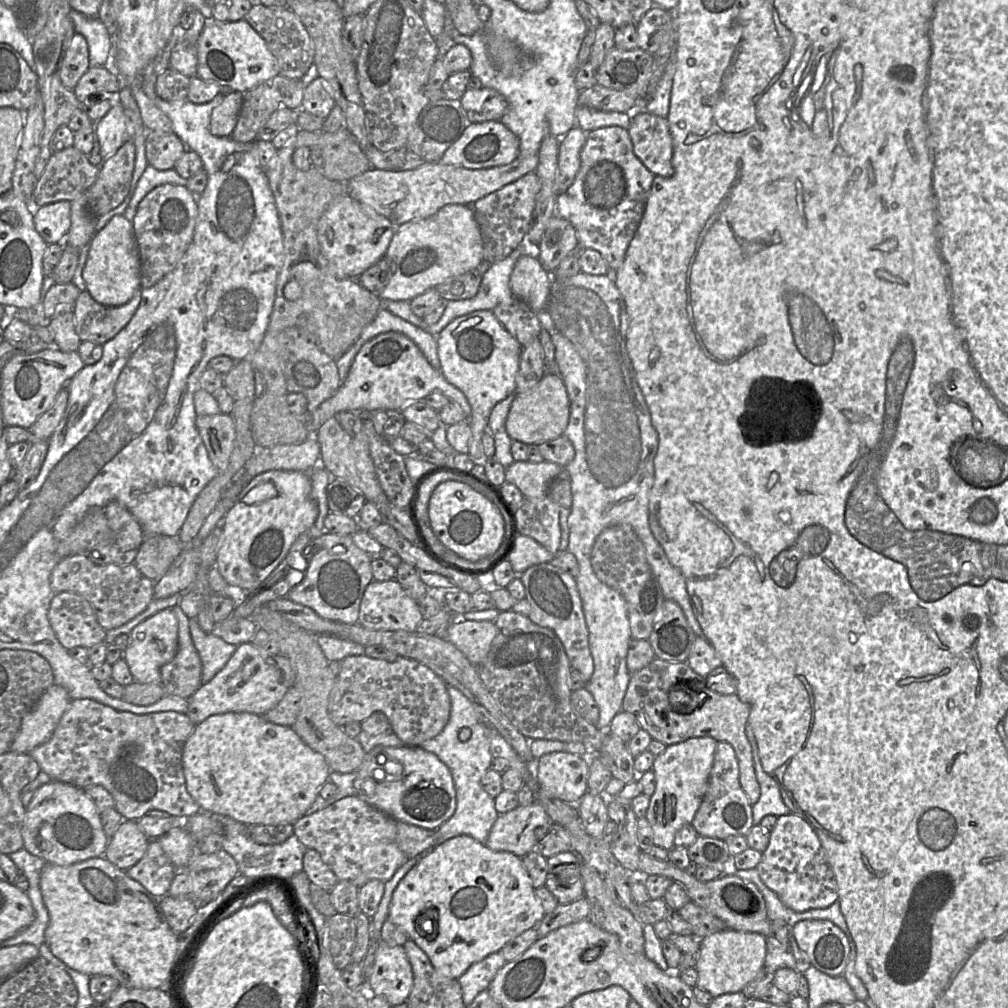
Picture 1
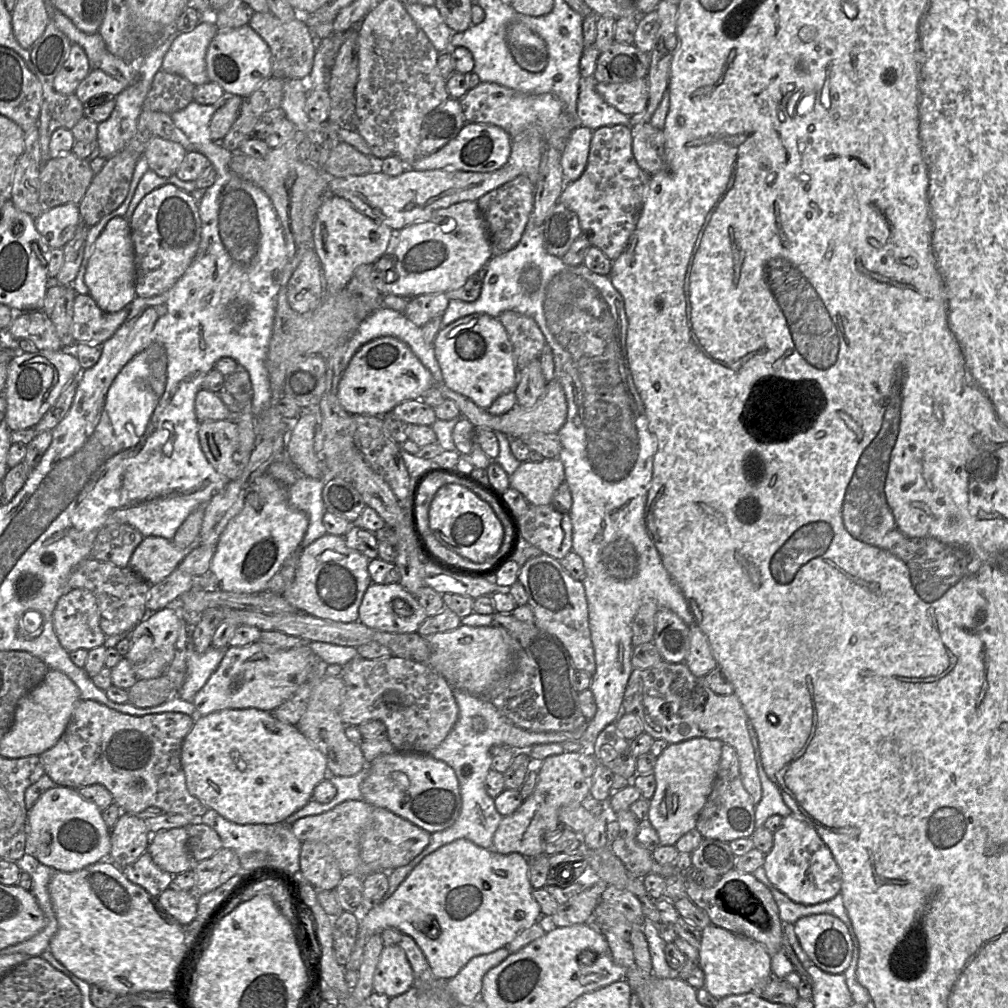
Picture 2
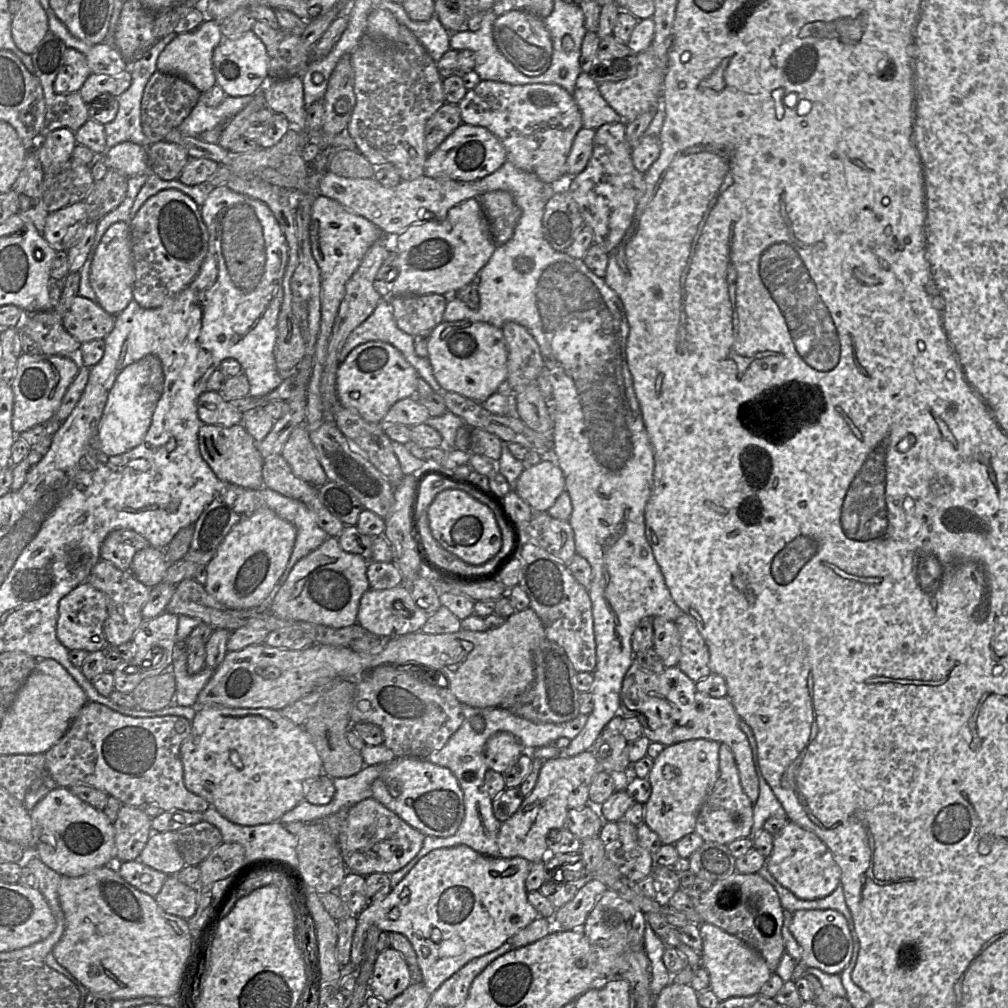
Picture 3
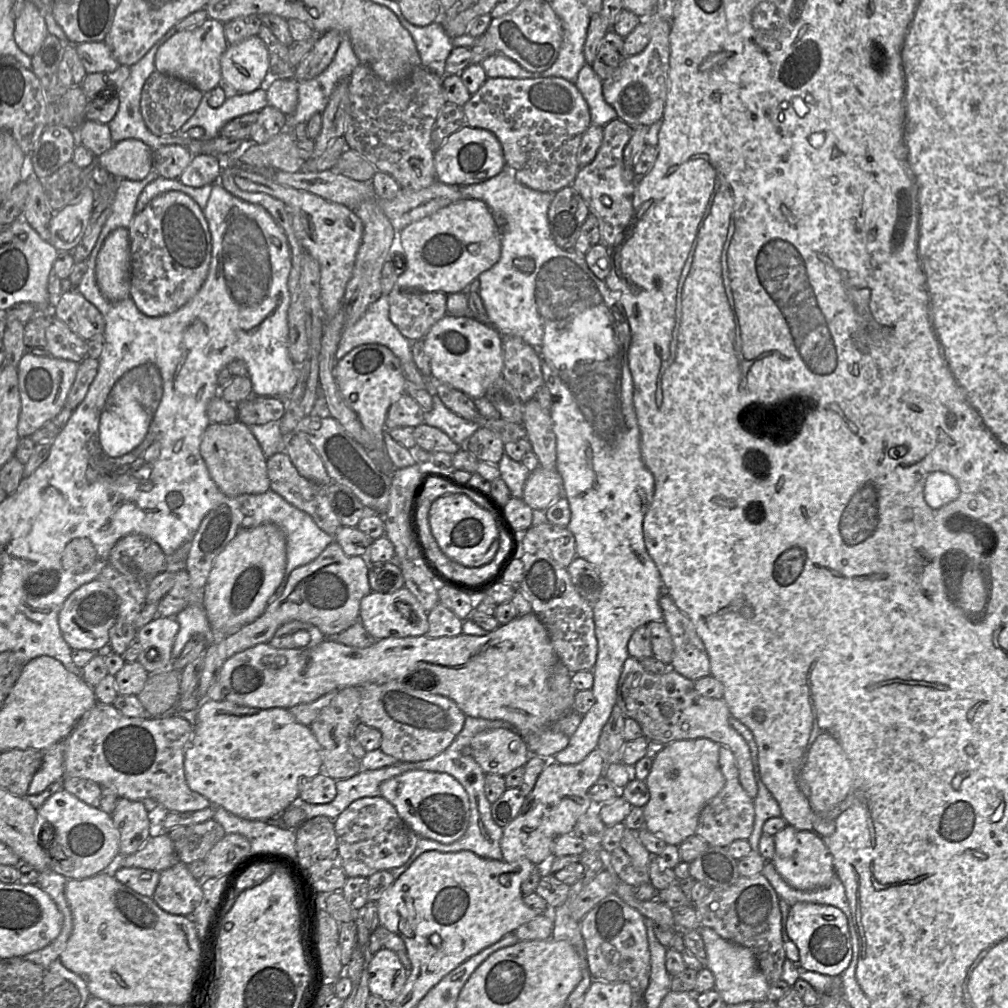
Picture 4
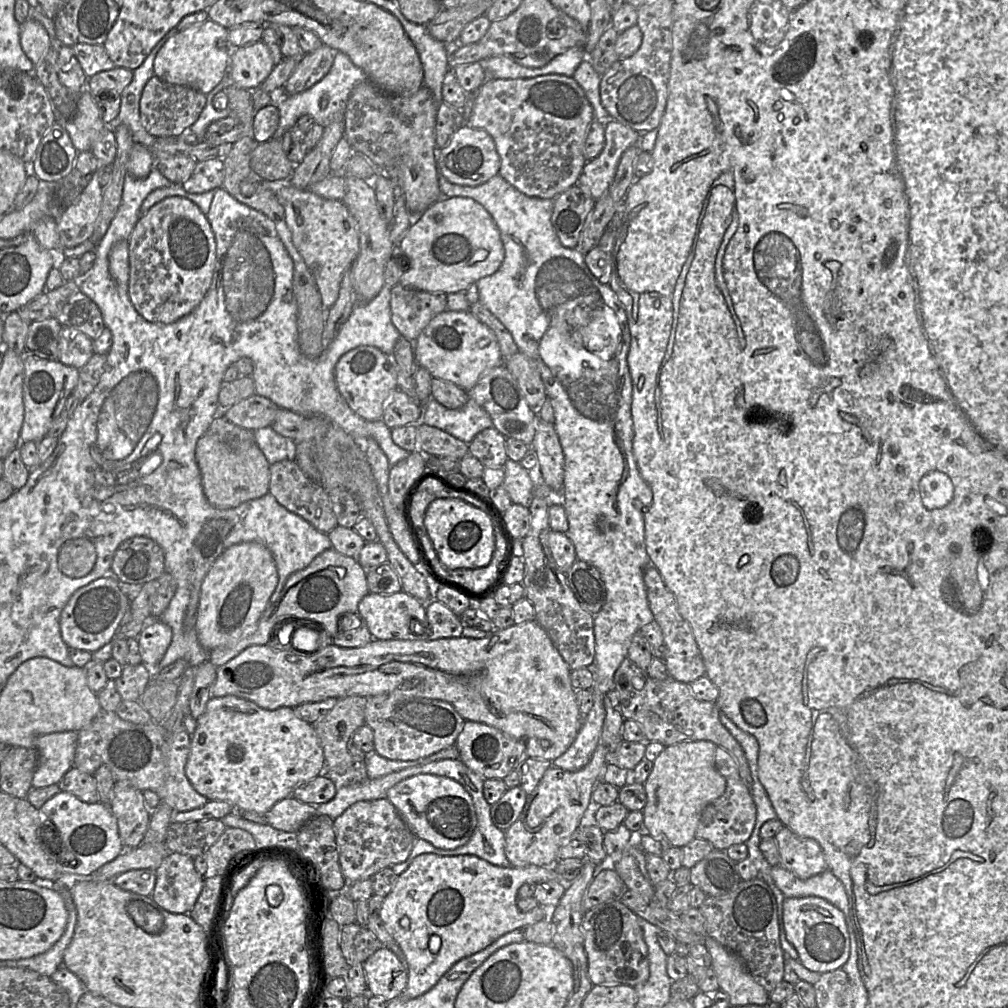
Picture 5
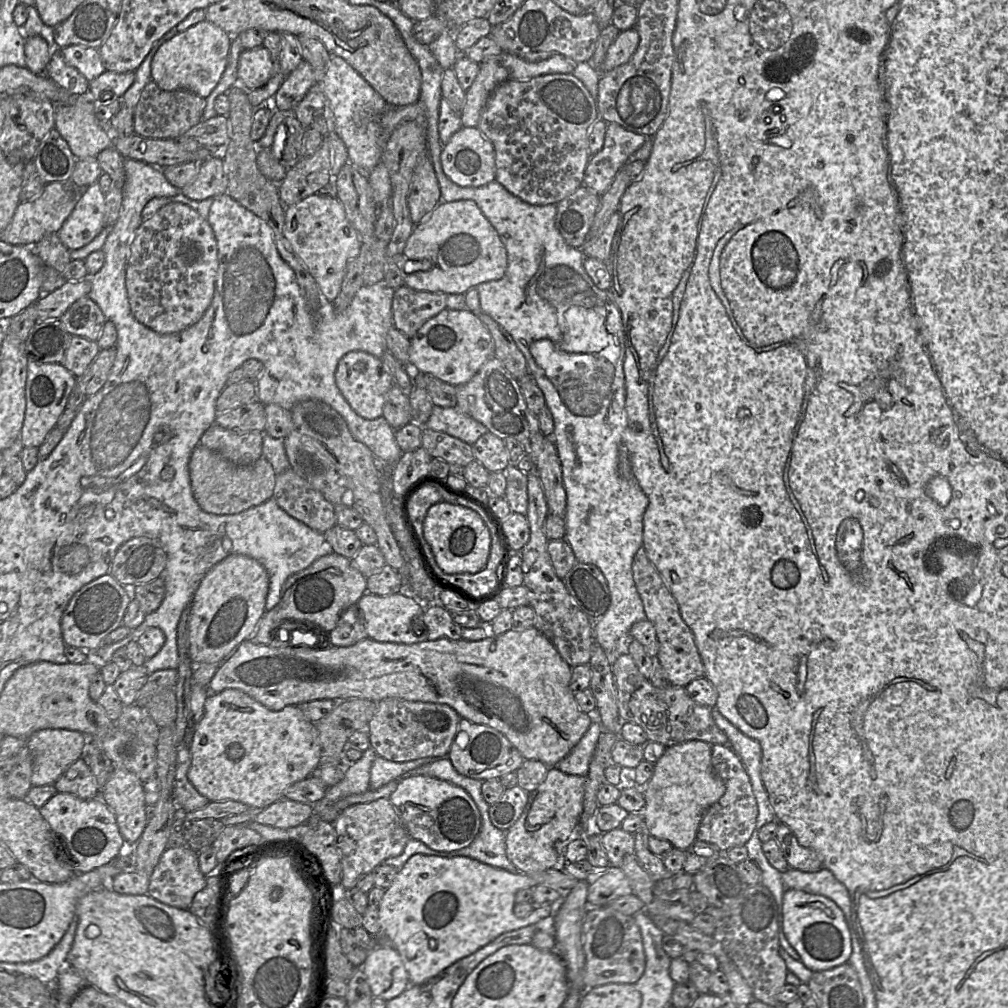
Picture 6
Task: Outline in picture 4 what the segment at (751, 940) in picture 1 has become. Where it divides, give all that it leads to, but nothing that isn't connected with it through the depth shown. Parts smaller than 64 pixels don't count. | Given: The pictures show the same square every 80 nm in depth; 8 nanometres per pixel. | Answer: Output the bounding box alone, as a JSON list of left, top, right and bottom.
[700,926,769,1005]

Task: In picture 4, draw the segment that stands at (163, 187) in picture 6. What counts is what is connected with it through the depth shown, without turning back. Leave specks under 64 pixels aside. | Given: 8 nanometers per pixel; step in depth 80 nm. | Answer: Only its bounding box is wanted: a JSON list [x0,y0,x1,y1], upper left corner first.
[93,169,158,250]

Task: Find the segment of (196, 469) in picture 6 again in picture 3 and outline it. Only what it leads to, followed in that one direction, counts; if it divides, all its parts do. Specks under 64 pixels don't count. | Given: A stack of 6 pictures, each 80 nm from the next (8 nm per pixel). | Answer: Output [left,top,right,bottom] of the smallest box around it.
[198,423,264,490]

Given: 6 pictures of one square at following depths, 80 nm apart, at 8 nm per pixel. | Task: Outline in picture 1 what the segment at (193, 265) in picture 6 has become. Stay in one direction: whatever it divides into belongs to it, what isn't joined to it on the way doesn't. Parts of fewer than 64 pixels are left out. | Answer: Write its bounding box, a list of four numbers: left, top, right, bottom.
[132,184,197,288]

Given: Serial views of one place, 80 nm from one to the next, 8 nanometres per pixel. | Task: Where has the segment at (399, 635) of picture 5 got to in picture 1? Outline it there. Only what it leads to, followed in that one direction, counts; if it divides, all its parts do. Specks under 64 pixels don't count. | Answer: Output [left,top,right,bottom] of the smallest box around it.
[358,579,423,632]

